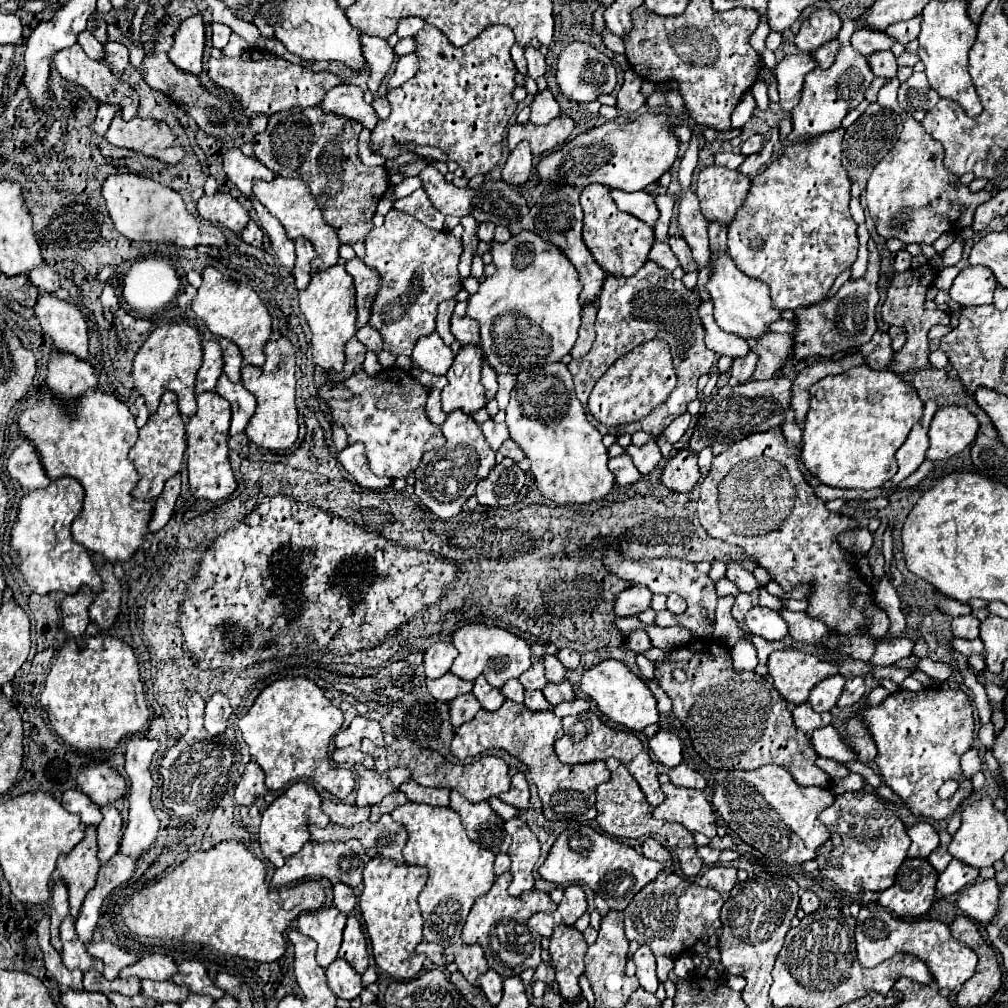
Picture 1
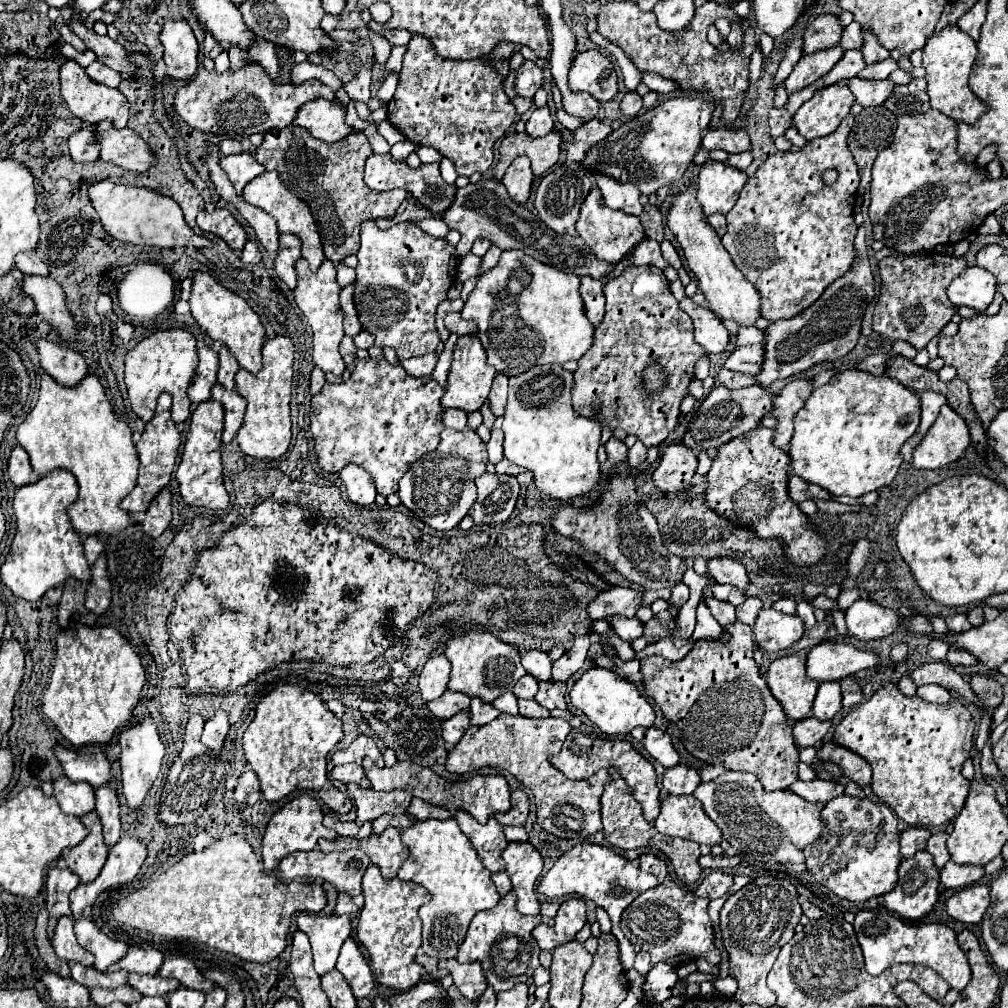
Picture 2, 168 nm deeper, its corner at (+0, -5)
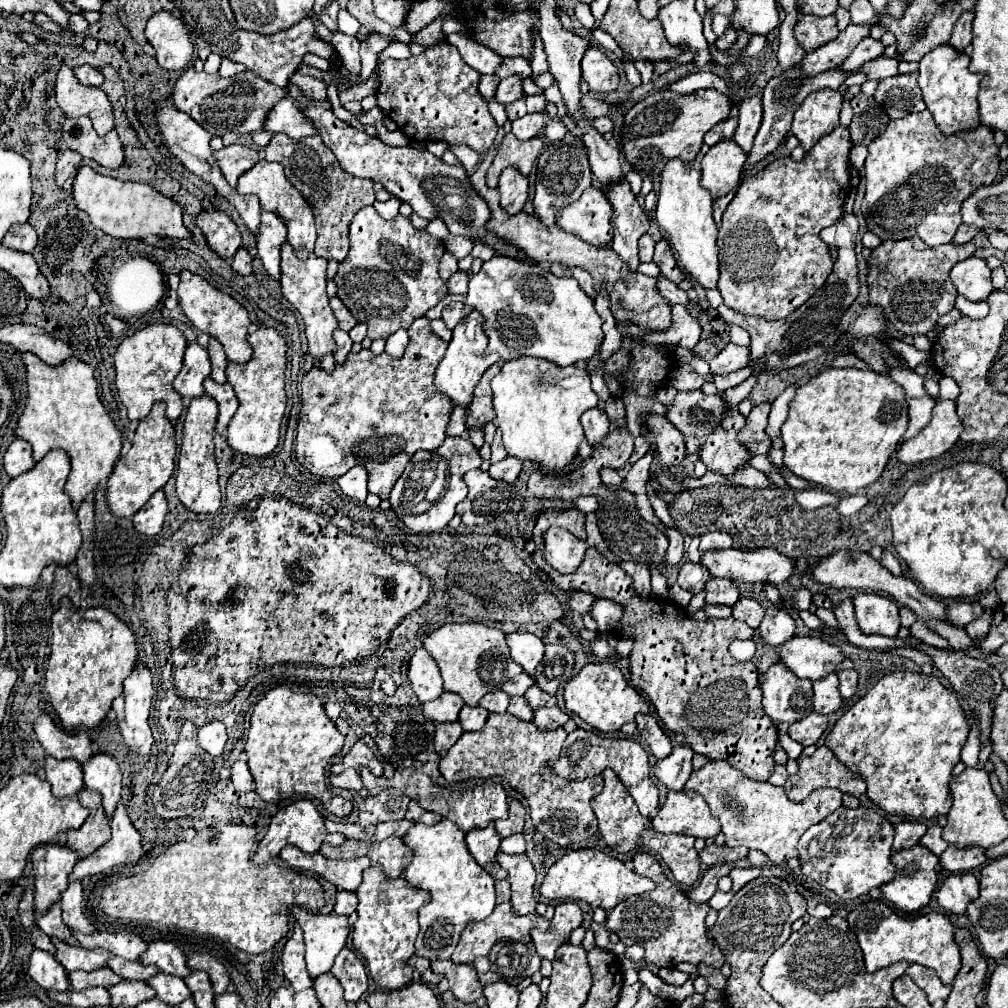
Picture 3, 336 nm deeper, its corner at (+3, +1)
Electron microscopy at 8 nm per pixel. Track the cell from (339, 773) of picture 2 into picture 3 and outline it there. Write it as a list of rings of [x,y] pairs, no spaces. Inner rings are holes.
[[[348,770],[348,772],[342,772],[338,776],[332,774],[330,784],[334,788],[344,788],[344,790],[354,790],[354,792],[358,792],[362,788],[362,780],[360,780],[358,770]]]

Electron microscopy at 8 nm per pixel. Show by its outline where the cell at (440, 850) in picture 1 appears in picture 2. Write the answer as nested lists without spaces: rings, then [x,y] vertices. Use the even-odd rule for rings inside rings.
[[[455,818],[449,820],[417,820],[401,830],[403,844],[409,848],[409,858],[403,862],[397,878],[423,884],[431,900],[419,908],[423,922],[423,952],[439,960],[457,956],[457,950],[467,934],[471,918],[479,910],[489,910],[499,902],[499,892],[491,882],[491,872],[483,866],[479,854],[461,832]]]

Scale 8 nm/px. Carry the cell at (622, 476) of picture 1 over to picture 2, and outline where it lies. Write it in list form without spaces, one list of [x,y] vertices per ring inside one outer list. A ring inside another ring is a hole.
[[[611,438],[607,444],[605,444],[605,450],[607,450],[607,460],[611,466],[617,466],[619,462],[625,462],[627,460],[627,446],[615,438]]]

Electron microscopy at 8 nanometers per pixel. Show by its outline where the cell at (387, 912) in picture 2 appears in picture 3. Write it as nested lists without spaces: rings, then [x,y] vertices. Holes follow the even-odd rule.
[[[380,864],[370,866],[364,872],[364,882],[358,886],[356,890],[358,896],[358,920],[354,924],[354,932],[352,932],[352,946],[356,952],[362,954],[362,958],[366,960],[366,968],[368,974],[372,976],[372,980],[384,988],[384,990],[400,990],[404,986],[408,986],[412,982],[412,974],[414,968],[410,964],[406,964],[412,956],[414,956],[414,940],[418,934],[418,908],[430,902],[430,896],[426,890],[418,890],[414,886],[410,886],[404,878],[388,878],[382,874]]]

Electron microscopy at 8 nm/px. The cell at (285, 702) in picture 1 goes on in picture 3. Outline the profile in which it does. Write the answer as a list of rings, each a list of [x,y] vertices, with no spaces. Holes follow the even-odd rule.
[[[276,686],[254,706],[244,748],[258,796],[264,802],[280,802],[306,794],[318,798],[330,814],[346,818],[352,812],[352,802],[332,794],[324,780],[324,770],[332,756],[340,754],[342,744],[344,736],[326,716],[322,702],[314,694],[296,694],[286,686]]]

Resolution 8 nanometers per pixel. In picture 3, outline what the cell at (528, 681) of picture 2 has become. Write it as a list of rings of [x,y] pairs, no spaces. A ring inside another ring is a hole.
[[[518,674],[518,676],[514,676],[512,680],[508,680],[504,686],[502,686],[502,690],[508,694],[508,696],[524,696],[524,692],[530,688],[534,684],[534,680],[532,680],[532,676],[528,676],[528,674]]]

